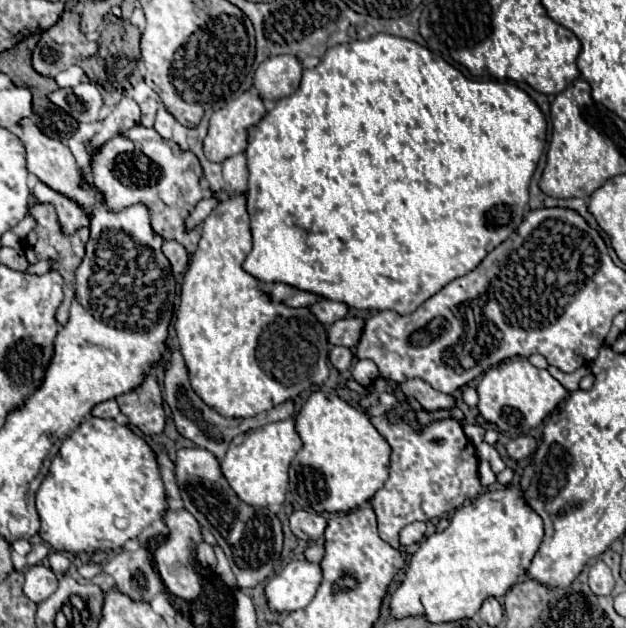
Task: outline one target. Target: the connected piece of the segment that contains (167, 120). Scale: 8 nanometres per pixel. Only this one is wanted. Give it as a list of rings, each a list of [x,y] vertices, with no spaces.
[[[160,109],[160,111],[158,111],[158,117],[156,117],[156,123],[154,123],[154,129],[156,129],[164,139],[172,139],[172,127],[174,127],[174,123],[176,123],[176,119],[174,119],[168,111]]]

